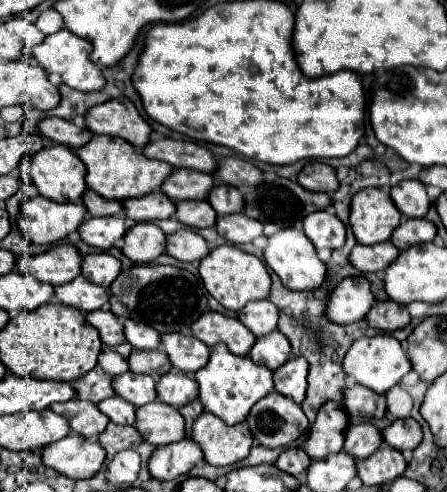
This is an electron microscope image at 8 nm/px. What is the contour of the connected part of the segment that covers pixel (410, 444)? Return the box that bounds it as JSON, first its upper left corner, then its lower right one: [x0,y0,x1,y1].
[383,418,421,452]

